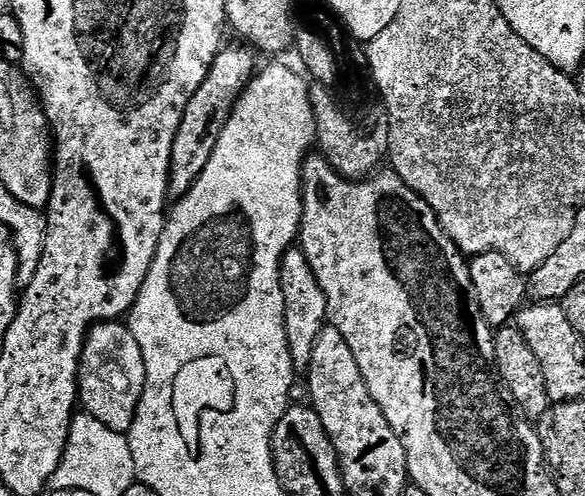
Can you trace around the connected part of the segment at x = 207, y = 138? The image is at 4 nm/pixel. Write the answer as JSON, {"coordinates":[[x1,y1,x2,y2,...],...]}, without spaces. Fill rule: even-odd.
{"coordinates":[[226,44,218,53,213,66,207,71,207,79,199,83,199,91,191,95,191,103,187,103,187,111,183,111,183,123,179,123,179,131,175,131,175,143,171,143,170,198,185,197,199,179,199,175,203,175,203,167,207,167,215,151,215,143,219,143,219,135,223,135,225,124,233,114,237,100,255,76,258,54,248,44,236,44]]}

